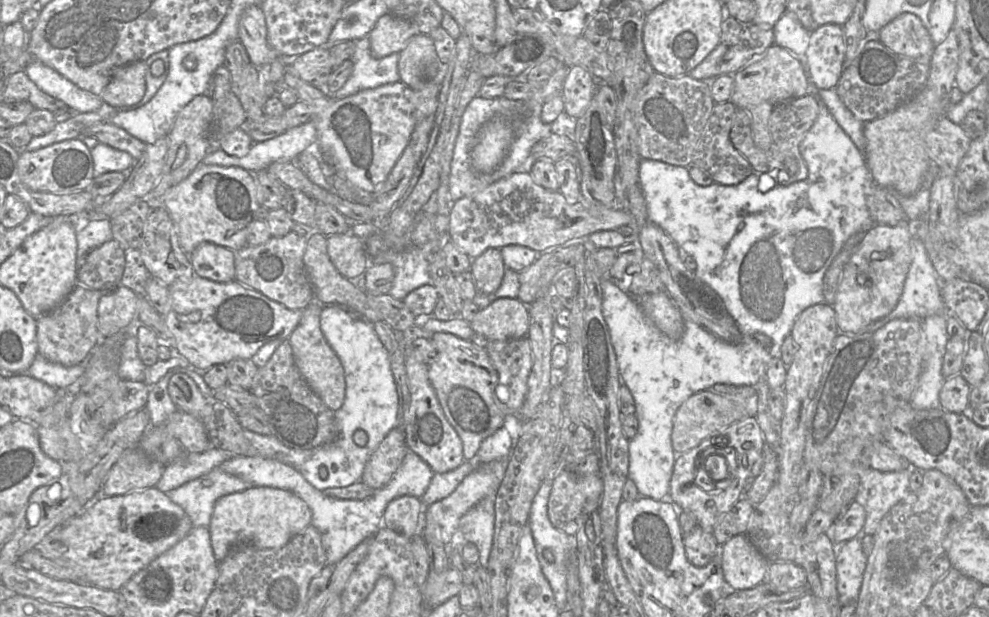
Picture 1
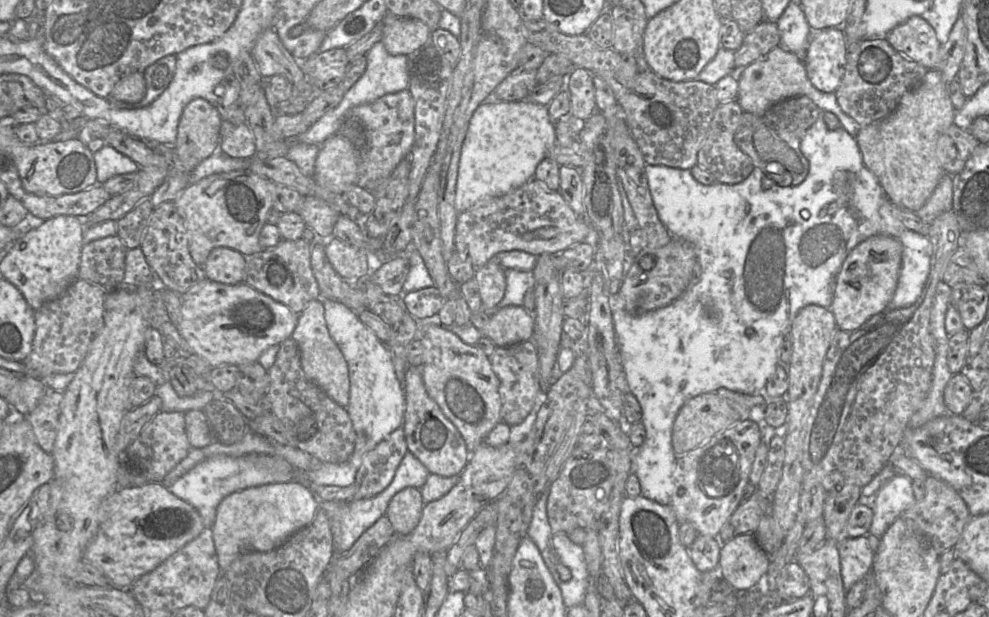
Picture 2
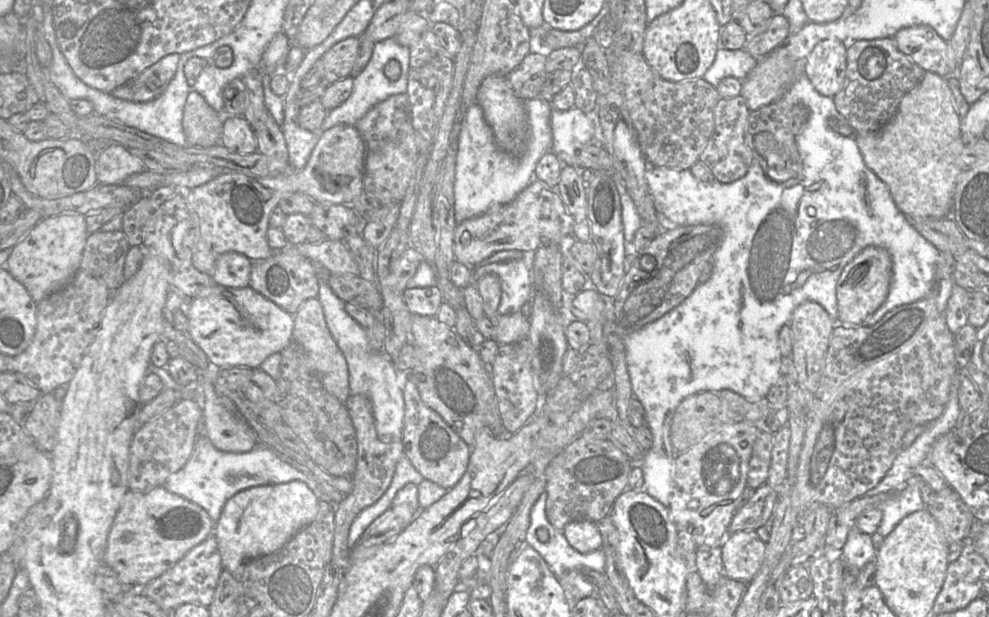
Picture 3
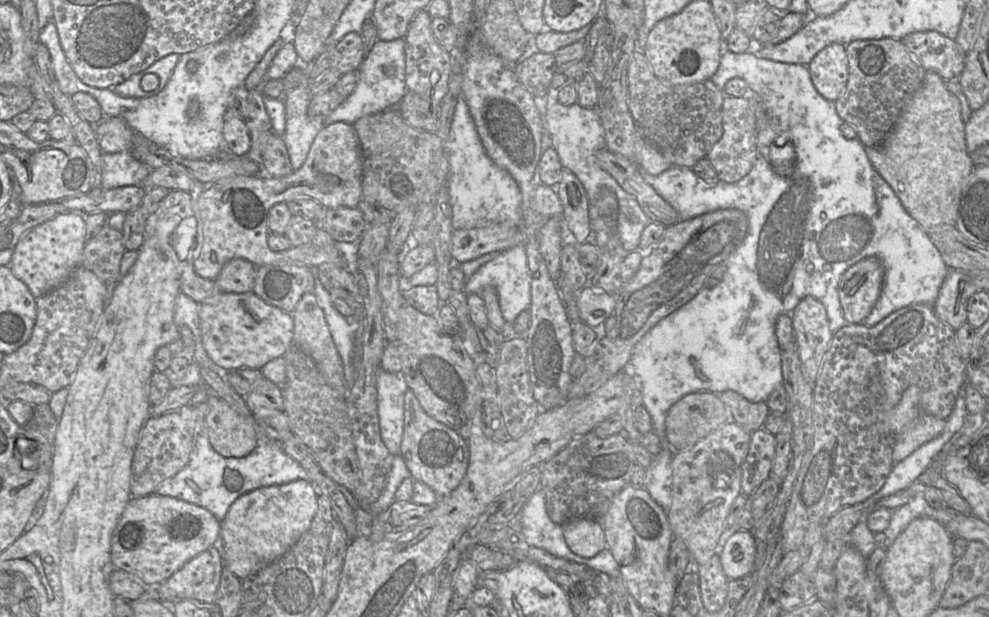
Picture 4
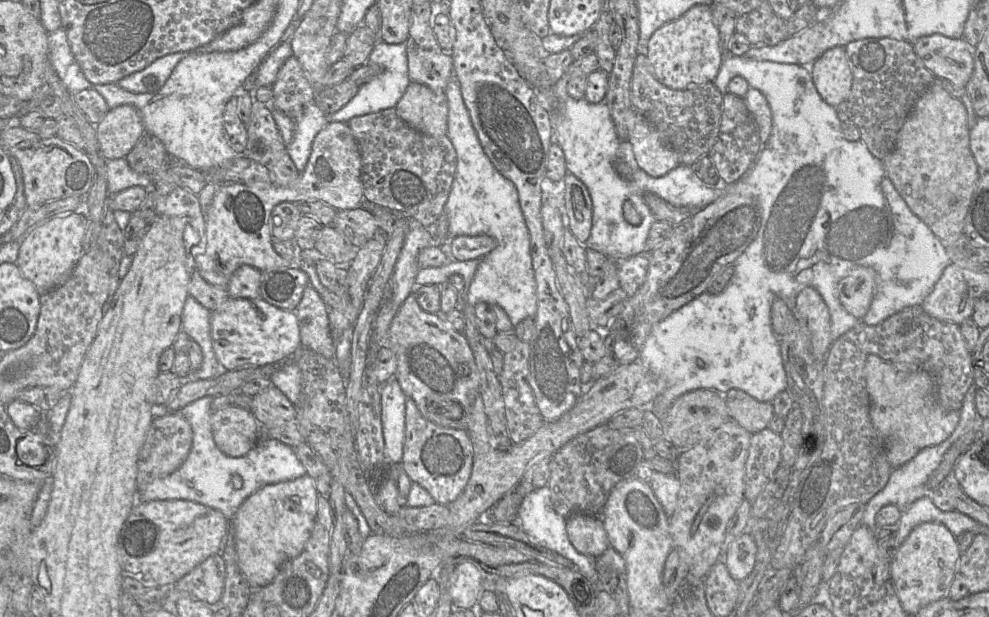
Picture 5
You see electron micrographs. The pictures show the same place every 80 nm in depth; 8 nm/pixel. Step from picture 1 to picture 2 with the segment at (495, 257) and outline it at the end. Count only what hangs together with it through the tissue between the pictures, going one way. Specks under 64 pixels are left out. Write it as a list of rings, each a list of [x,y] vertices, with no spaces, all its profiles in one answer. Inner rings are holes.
[[[492,259],[476,269],[474,278],[478,284],[484,309],[495,307],[505,294],[505,268],[497,259]]]

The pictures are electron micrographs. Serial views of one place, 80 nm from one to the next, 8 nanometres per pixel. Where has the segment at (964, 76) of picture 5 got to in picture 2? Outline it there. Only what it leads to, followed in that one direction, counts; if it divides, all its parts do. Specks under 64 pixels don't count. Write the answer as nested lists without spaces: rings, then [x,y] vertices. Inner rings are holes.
[[[909,17],[885,37],[895,50],[906,58],[927,69],[938,69],[942,44],[933,27],[922,17]]]

